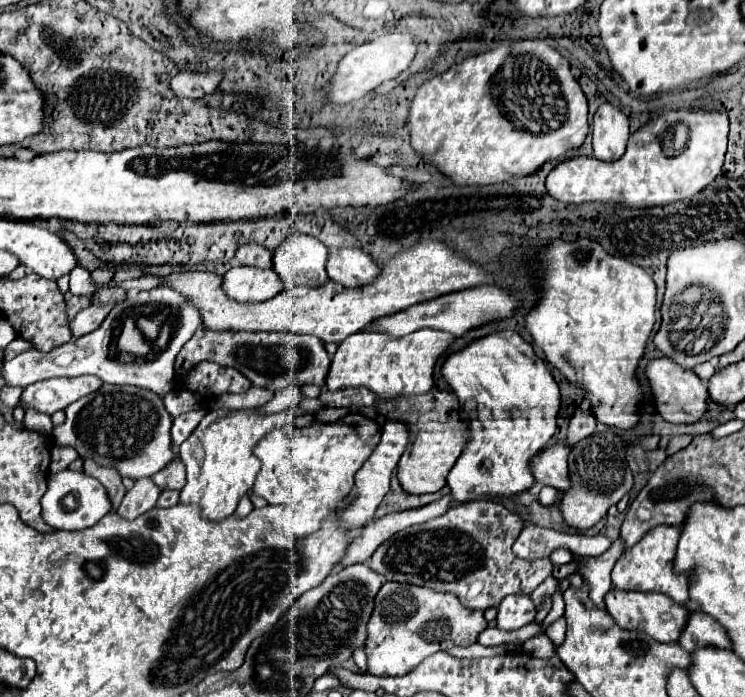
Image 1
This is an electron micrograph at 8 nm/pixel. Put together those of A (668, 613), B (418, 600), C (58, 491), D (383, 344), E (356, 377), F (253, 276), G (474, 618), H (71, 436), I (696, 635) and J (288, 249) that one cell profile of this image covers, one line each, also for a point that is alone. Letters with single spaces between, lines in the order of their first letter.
A
B G
C
D E
F
H
I
J

